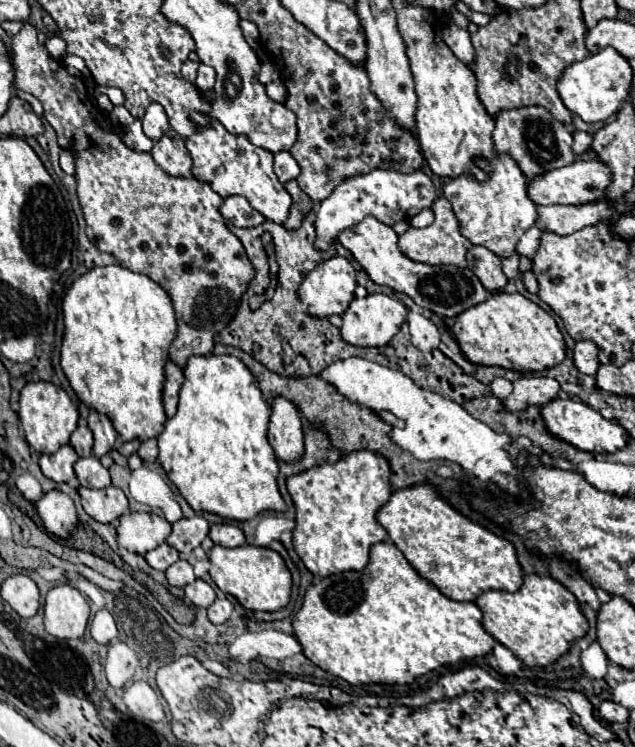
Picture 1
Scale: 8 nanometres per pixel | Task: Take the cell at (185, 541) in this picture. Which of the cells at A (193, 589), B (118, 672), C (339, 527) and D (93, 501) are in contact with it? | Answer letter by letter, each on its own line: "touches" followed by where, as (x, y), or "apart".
A: apart
B: apart
C: apart
D: apart

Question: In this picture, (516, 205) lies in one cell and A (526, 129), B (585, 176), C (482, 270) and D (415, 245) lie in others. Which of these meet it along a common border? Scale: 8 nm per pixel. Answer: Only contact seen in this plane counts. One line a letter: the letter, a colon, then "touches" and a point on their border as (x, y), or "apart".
A: touches (516, 164)
B: touches (528, 196)
C: touches (488, 249)
D: touches (457, 219)

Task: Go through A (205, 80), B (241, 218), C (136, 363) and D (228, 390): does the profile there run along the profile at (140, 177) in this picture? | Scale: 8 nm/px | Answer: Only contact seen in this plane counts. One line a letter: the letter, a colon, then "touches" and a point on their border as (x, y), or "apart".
A: apart
B: touches (220, 212)
C: touches (168, 297)
D: touches (195, 355)

